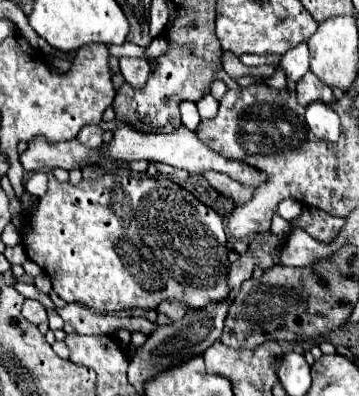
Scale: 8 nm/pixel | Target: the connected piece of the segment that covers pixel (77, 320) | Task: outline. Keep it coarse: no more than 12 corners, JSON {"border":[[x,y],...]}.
{"border":[[81,304],[57,308],[77,334],[113,334],[119,328],[151,334],[171,319],[119,318]]}

